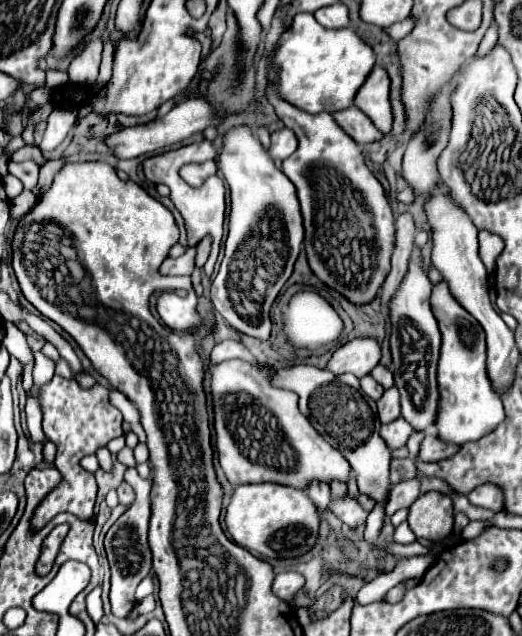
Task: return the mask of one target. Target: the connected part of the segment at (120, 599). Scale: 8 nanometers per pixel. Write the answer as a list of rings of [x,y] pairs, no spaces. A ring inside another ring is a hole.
[[[128,468],[124,474],[124,480],[134,488],[136,492],[136,500],[134,504],[112,524],[112,528],[108,530],[106,538],[104,538],[104,546],[106,546],[106,554],[108,554],[108,562],[110,562],[110,610],[116,618],[126,618],[132,608],[136,606],[134,602],[134,592],[136,586],[142,582],[142,578],[146,578],[152,572],[152,552],[148,546],[148,520],[150,520],[150,488],[152,482],[150,478],[144,480],[138,476],[136,468]]]

